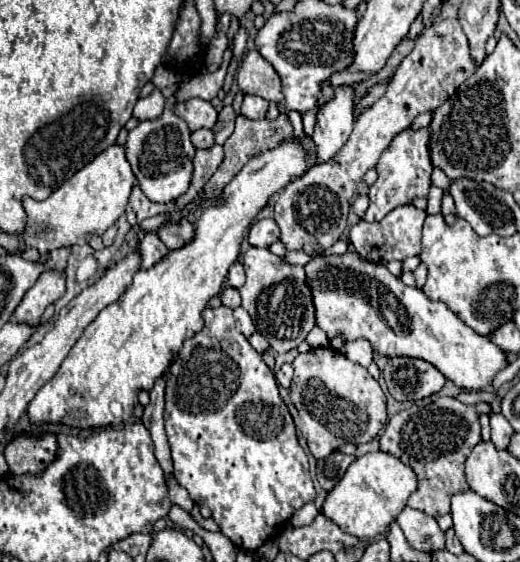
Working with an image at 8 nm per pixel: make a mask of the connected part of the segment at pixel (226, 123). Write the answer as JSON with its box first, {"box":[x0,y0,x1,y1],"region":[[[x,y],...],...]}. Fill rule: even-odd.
{"box":[211,105,235,145],"region":[[[225,105],[219,111],[219,119],[217,119],[215,127],[211,129],[215,135],[215,143],[223,145],[227,141],[227,137],[233,133],[233,127],[235,127],[235,111],[231,105]]]}

